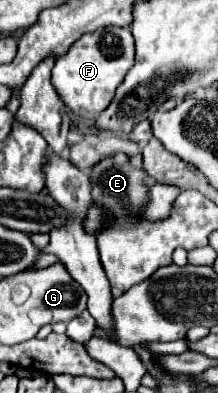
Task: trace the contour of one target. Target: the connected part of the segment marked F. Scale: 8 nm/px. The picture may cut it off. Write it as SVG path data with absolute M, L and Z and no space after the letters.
M109 27L93 33L85 33L79 41L73 43L65 57L59 57L53 67L51 83L61 95L63 103L77 115L89 111L93 115L101 113L113 99L115 89L125 79L127 71L133 67L135 43L127 27Z

